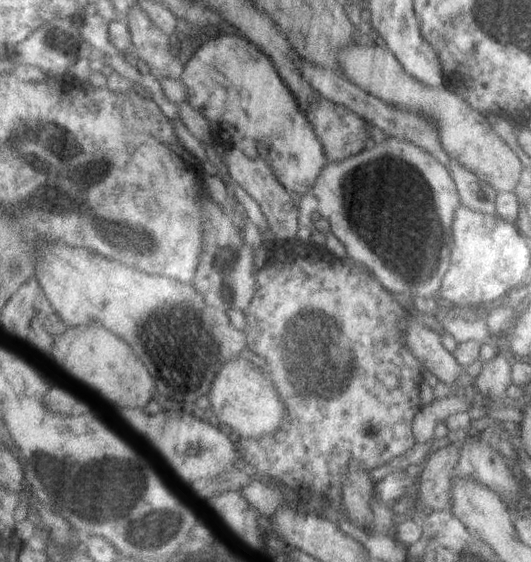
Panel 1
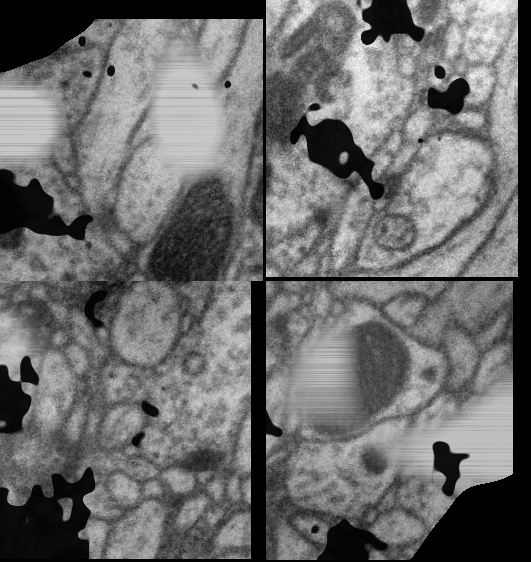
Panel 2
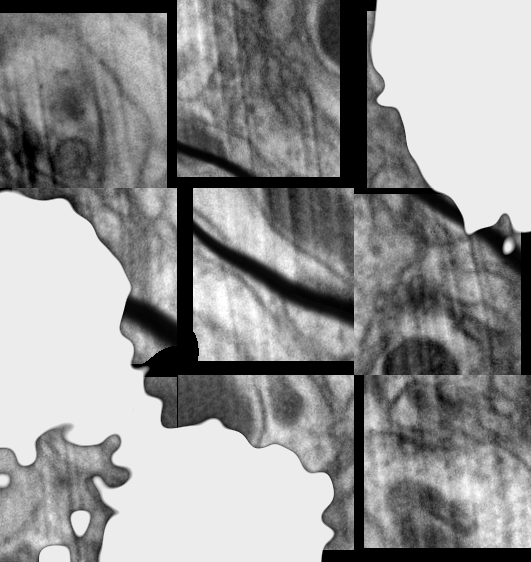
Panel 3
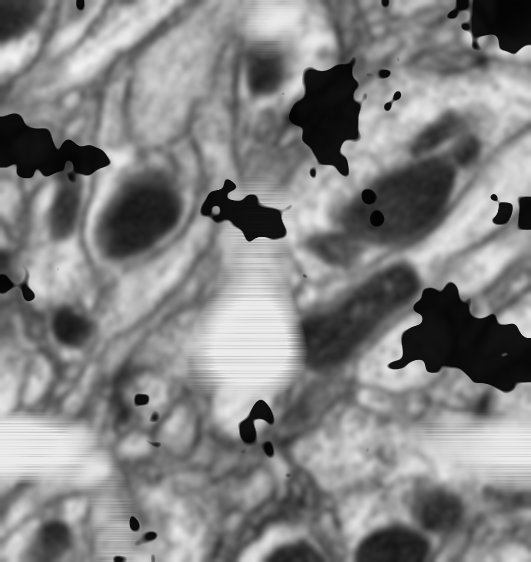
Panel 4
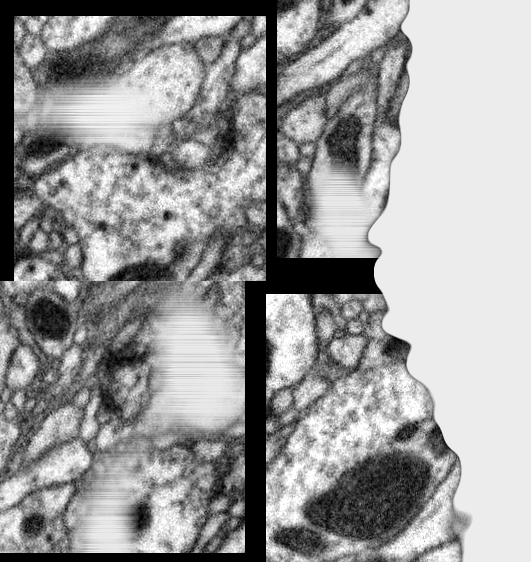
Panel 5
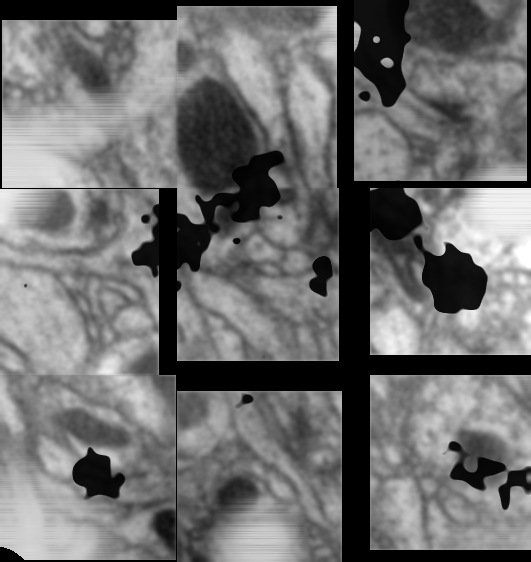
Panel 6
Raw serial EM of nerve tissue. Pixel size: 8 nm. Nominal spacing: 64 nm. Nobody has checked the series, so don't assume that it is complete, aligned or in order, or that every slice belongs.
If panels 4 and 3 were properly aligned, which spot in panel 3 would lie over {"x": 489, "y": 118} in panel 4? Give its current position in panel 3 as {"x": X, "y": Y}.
{"x": 393, "y": 495}

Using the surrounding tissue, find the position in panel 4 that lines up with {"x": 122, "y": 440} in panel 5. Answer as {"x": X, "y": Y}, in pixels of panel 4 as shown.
{"x": 143, "y": 449}

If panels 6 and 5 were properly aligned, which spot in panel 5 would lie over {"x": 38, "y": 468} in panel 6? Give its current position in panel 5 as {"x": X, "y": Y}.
{"x": 290, "y": 105}

